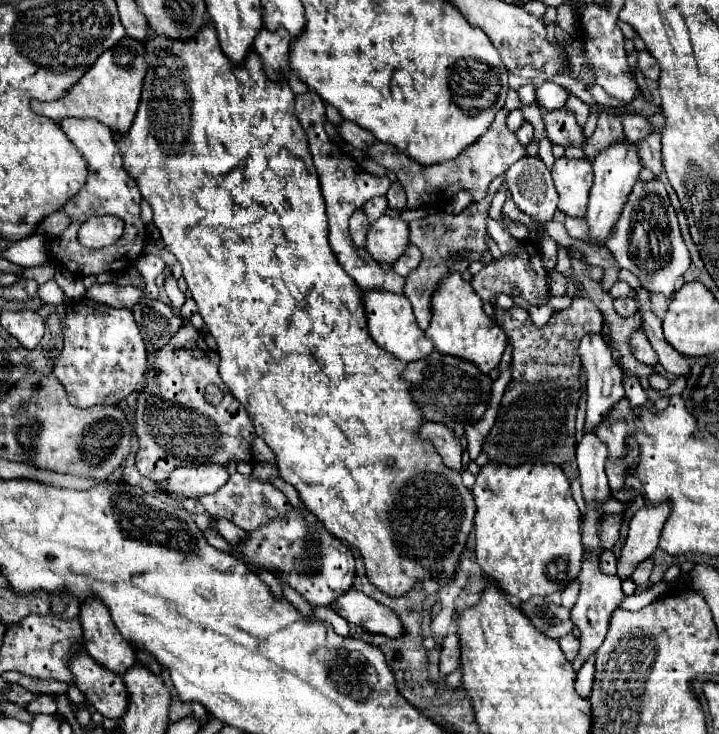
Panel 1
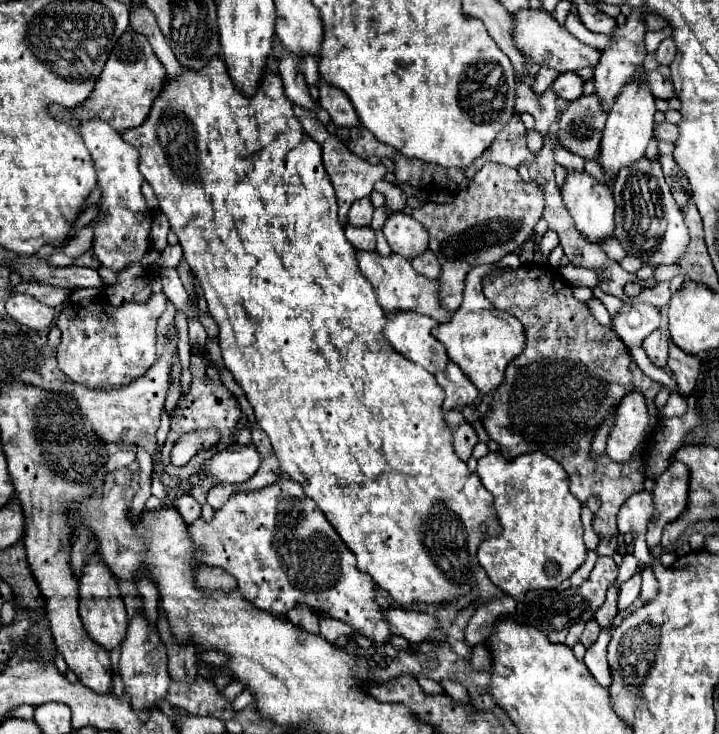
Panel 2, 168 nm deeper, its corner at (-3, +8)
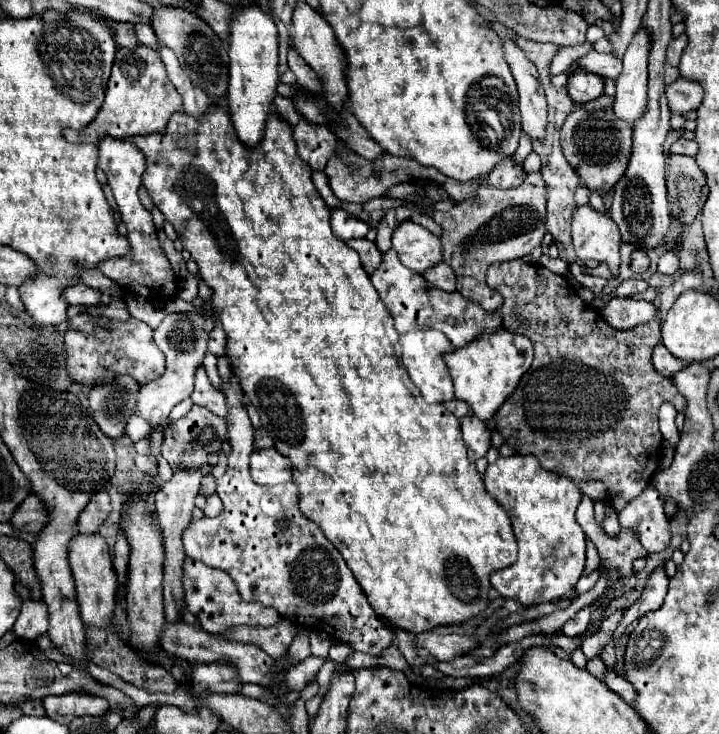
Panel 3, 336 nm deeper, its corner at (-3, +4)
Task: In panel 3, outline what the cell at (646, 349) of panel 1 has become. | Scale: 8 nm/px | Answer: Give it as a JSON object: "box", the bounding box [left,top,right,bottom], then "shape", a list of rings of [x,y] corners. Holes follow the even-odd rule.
{"box":[653,343,687,377],"shape":[[[659,343],[659,345],[655,347],[655,351],[653,351],[653,365],[655,365],[655,369],[657,369],[663,377],[673,377],[677,371],[681,371],[681,369],[687,367],[685,361],[675,359],[661,343]]]}

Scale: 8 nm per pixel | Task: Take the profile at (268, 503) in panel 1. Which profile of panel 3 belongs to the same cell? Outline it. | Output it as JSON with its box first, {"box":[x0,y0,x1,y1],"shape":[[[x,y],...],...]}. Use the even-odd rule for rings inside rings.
{"box":[137,311,209,425],"shape":[[[199,311],[169,313],[161,321],[161,325],[155,329],[155,343],[167,359],[167,369],[163,377],[139,389],[137,415],[145,417],[151,425],[159,425],[163,419],[167,419],[167,415],[179,401],[187,399],[193,393],[195,373],[199,367],[203,367],[203,357],[207,353],[207,341],[209,341],[209,331],[205,331],[205,317]]]}

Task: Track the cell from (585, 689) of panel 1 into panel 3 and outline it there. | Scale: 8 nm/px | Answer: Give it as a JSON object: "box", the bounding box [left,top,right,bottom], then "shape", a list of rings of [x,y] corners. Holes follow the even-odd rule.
{"box":[605,671,635,705],"shape":[[[607,671],[607,677],[605,677],[605,683],[611,691],[615,691],[619,697],[623,697],[629,705],[635,705],[635,687],[621,675],[617,675],[615,671]]]}

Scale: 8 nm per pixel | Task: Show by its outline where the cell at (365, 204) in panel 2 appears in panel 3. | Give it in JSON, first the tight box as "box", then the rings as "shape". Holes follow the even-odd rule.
{"box":[331,209,369,241],"shape":[[[333,209],[331,227],[333,227],[333,233],[343,241],[365,237],[367,231],[369,231],[365,221],[359,221],[359,219],[351,217],[345,209]]]}

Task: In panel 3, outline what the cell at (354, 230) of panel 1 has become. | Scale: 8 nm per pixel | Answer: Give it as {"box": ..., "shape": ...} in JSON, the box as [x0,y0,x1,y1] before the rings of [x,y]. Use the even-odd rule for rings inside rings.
{"box":[347,239,381,275],"shape":[[[351,239],[351,243],[347,243],[347,245],[359,253],[361,263],[363,263],[363,267],[365,267],[365,271],[369,275],[379,267],[381,253],[379,253],[379,249],[371,241],[367,241],[367,239]]]}

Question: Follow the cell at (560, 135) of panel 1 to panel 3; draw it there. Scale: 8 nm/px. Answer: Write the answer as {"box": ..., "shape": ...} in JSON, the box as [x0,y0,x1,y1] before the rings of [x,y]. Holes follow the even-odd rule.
{"box":[561,95,633,195],"shape":[[[601,95],[591,103],[577,105],[561,127],[561,147],[563,153],[567,155],[567,161],[575,167],[585,187],[597,191],[599,195],[609,193],[627,171],[631,145],[633,145],[633,127],[621,119],[617,123],[613,113],[613,97],[609,95]]]}

